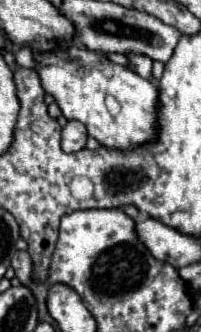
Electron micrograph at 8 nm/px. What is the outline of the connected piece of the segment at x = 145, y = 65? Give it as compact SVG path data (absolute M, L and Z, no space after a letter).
M129 53L127 57L129 57L129 65L127 65L127 69L135 71L137 75L141 75L141 77L147 79L147 81L153 79L153 75L151 75L151 65L153 65L153 61L151 61L149 57L145 57L145 55L137 55L137 53Z

